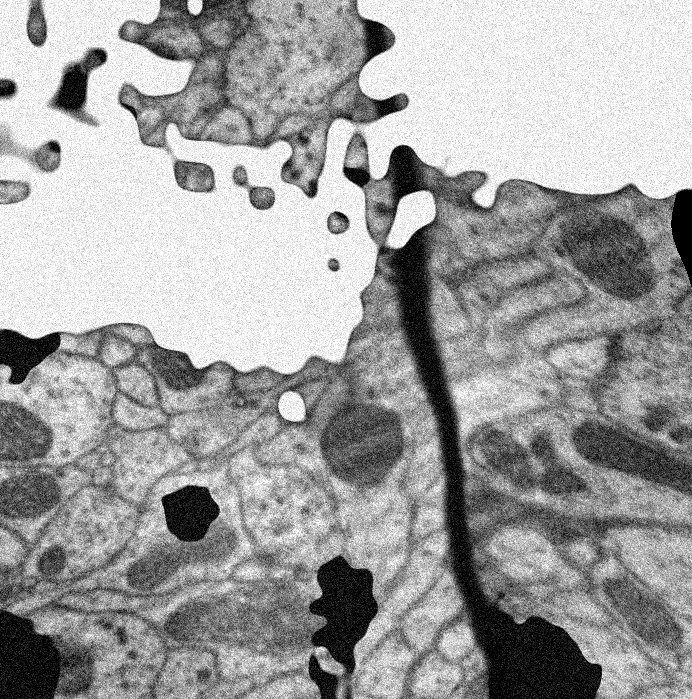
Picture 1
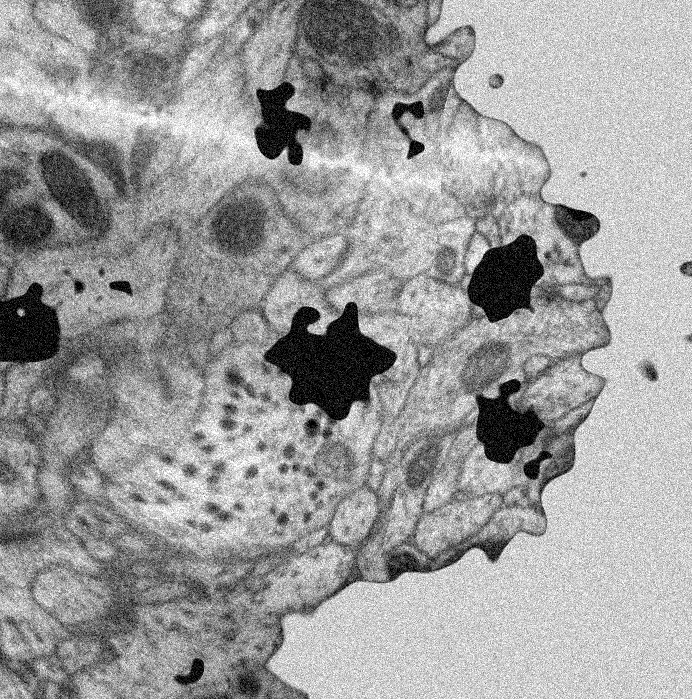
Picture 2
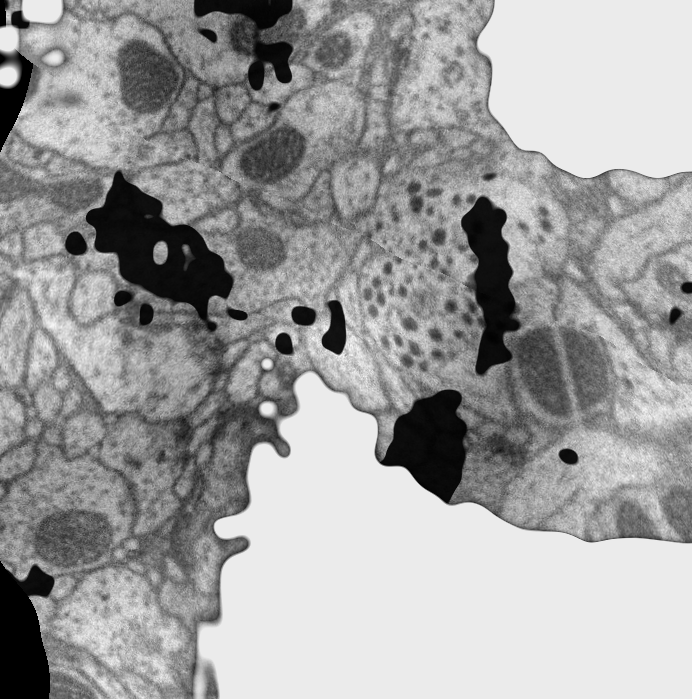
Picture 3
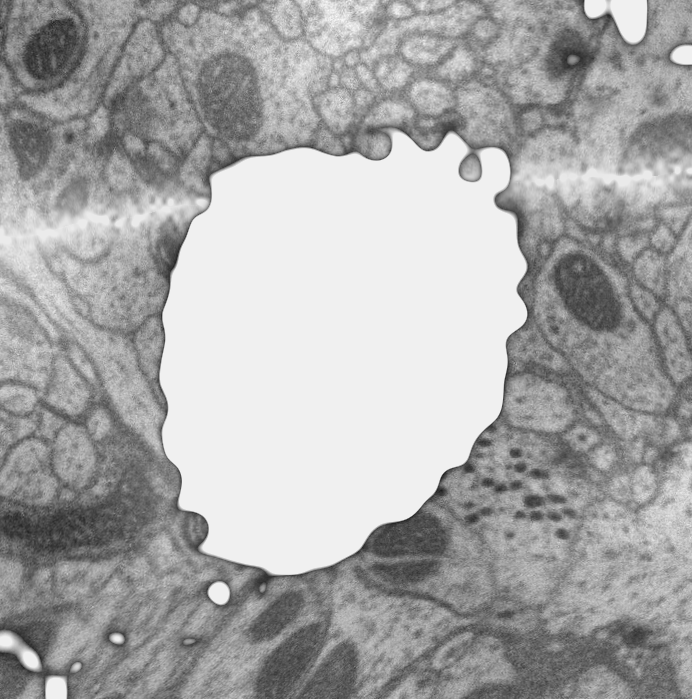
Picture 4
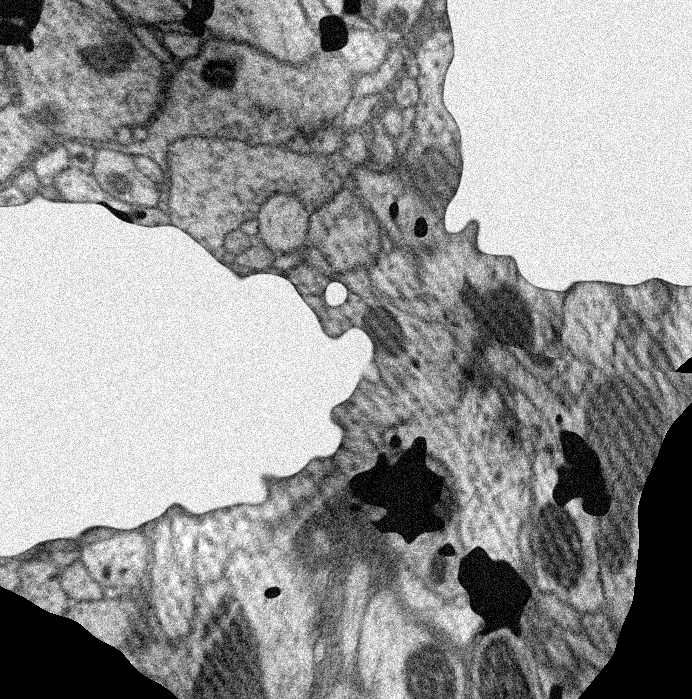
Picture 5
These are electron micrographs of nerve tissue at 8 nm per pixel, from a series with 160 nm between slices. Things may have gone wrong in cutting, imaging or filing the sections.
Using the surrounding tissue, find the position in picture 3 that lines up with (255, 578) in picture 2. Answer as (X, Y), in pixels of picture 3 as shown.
(479, 128)

